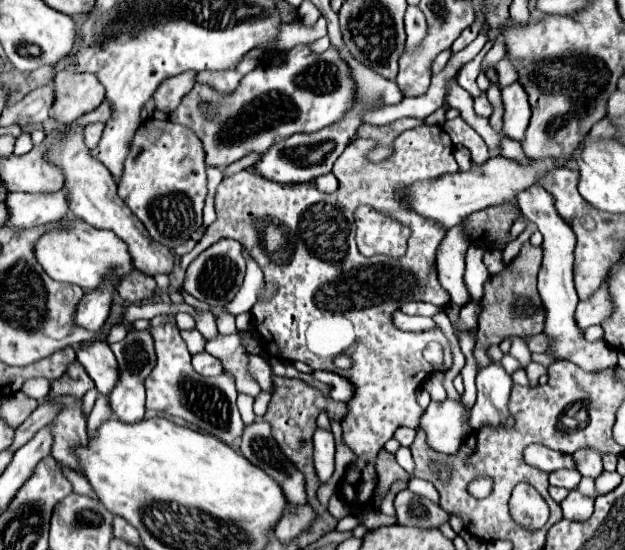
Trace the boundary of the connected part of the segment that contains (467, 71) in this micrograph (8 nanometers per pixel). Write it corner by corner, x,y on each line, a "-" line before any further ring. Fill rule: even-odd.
489,39
479,54
476,55
472,61
468,62
468,64
460,66
460,70
458,70
458,74
456,74
458,84
460,84
464,90
468,90
474,98
480,94
480,88
476,86
476,76
481,72
481,62
493,45
494,40

